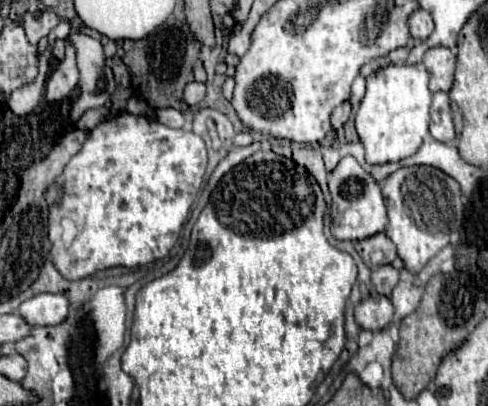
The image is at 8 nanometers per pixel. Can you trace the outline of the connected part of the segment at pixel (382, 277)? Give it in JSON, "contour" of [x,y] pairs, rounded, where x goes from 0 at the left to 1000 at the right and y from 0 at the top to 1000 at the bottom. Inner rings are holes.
{"contour":[[[779,655],[762,670],[762,700],[775,724],[799,729],[807,704],[816,700],[816,665],[807,665],[803,655]]]}

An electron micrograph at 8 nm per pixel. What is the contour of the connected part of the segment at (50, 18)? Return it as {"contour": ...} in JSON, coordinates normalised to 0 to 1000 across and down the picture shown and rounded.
{"contour":[[[82,25],[82,30],[53,30],[45,39],[45,69],[53,74],[53,89],[66,108],[78,108],[86,84],[98,84],[111,64],[119,64],[127,44],[111,34],[107,25]]]}

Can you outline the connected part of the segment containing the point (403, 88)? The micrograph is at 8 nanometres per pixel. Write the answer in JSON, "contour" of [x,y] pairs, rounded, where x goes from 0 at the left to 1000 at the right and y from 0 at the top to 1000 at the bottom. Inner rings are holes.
{"contour":[[[799,158],[754,192],[750,232],[730,281],[730,320],[750,365],[754,404],[820,399],[865,360],[881,310],[885,227],[877,222],[877,192],[865,158]]]}

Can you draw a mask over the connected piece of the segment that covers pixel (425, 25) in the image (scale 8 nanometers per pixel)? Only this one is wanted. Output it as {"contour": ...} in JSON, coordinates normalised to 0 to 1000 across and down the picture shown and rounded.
{"contour":[[[852,25],[836,49],[836,69],[840,69],[840,89],[844,94],[873,99],[889,74],[889,49],[881,44],[881,30]]]}

